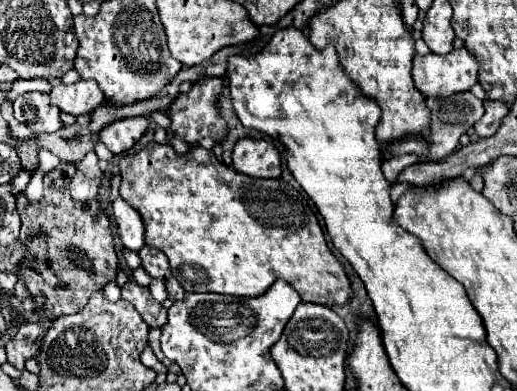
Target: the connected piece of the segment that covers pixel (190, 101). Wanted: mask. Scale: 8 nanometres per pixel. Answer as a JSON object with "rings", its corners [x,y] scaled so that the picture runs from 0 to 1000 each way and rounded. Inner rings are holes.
{"rings":[[[393,197],[393,207],[381,207],[381,212],[369,217],[366,238],[346,238],[342,253],[323,279],[323,294],[331,304],[331,320],[323,330],[323,361],[342,350],[342,355],[358,361],[362,371],[381,371],[393,355],[393,345],[397,350],[404,345],[416,366],[427,366],[431,350],[439,350],[439,340],[443,340],[439,309],[427,299],[427,289],[420,284],[420,269],[416,269],[416,258],[427,248],[431,228],[435,228],[431,202],[424,202],[424,197]]]}

